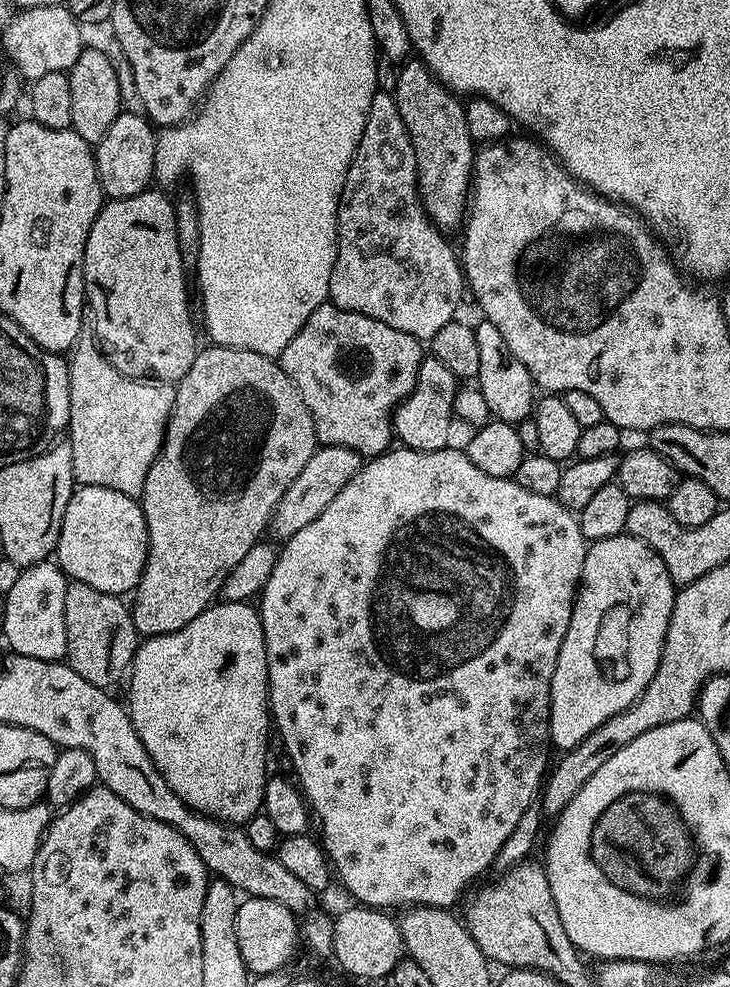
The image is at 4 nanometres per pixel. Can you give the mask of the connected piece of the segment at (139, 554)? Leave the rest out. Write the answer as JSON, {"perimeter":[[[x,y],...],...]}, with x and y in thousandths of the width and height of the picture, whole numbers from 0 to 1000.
{"perimeter":[[[111,490],[100,497],[85,525],[75,570],[95,589],[129,594],[129,598],[168,605],[192,589],[203,564],[203,538],[197,516],[182,504],[145,492]]]}

